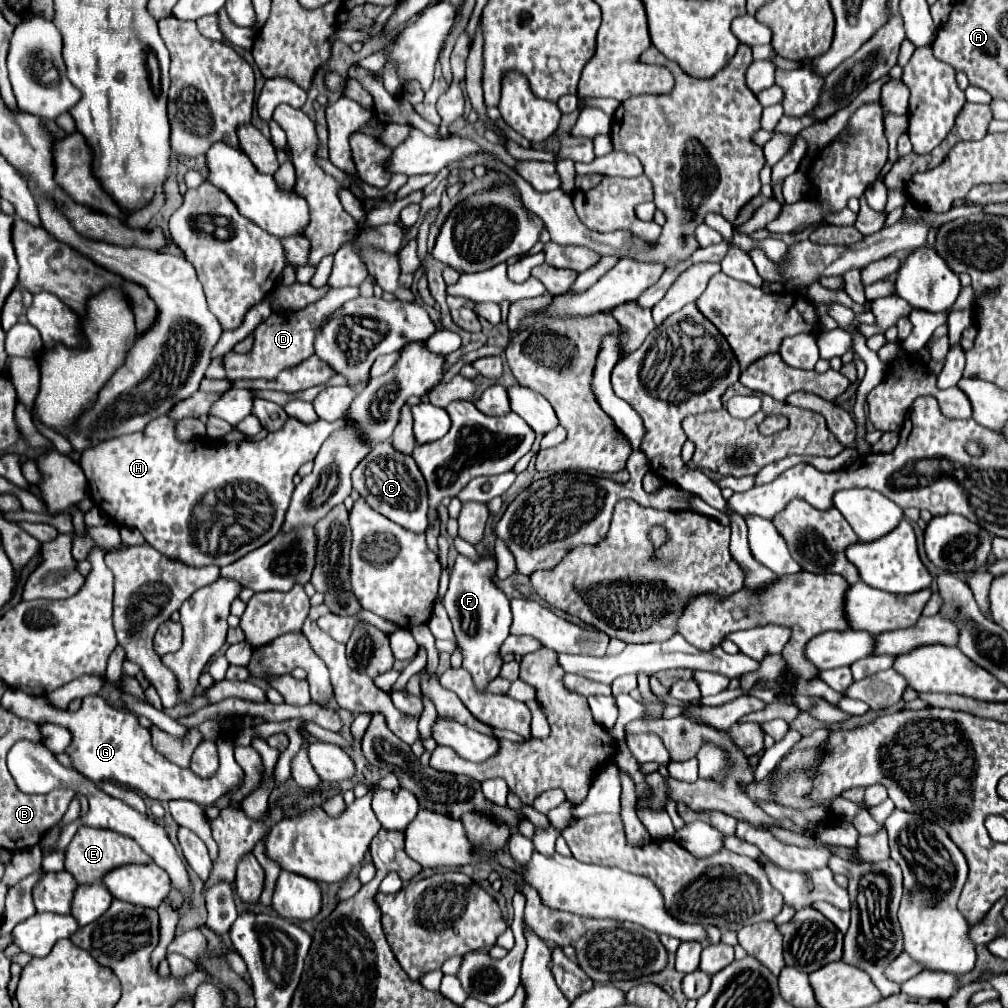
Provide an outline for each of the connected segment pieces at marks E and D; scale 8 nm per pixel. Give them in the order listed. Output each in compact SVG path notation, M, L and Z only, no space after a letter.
M80 826L74 834L72 842L66 848L66 870L78 880L78 884L96 884L102 882L102 878L118 866L124 864L150 864L152 858L138 846L138 842L130 836L122 836L112 830L92 828L92 826Z
M334 288L334 290L328 290L328 294L322 300L318 300L316 304L310 304L304 310L284 312L284 314L272 312L272 316L256 328L256 342L254 342L250 352L246 352L246 354L236 354L236 352L224 354L222 366L226 370L226 378L232 382L242 380L242 378L274 380L274 376L278 376L278 372L282 372L284 368L300 364L302 360L306 360L308 356L314 354L314 328L326 316L330 316L338 306L342 306L346 300L352 300L358 296L360 296L360 288Z

